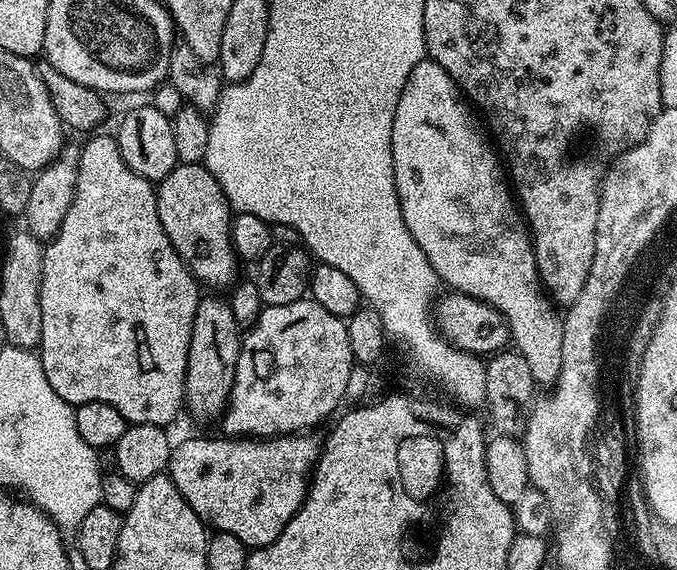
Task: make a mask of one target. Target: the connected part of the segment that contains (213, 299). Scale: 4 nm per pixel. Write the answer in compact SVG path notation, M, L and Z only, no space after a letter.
M220 294L201 295L198 310L194 314L184 379L184 404L186 412L194 419L212 420L215 416L217 419L223 413L234 384L241 339L242 326L234 318L234 310L228 305L227 299Z

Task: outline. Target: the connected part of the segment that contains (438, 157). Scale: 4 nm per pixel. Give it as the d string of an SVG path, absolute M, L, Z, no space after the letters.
M425 58L418 62L418 66L414 66L414 70L410 70L410 78L406 78L406 86L402 86L402 94L398 98L398 110L394 110L392 127L392 161L402 218L406 222L406 230L410 230L422 254L426 254L436 275L451 291L472 296L501 312L508 324L511 343L529 363L533 383L538 386L542 384L546 388L556 383L561 372L564 322L561 313L555 312L557 309L553 301L540 282L536 260L524 256L524 264L518 266L520 272L512 274L500 258L502 250L510 246L522 250L522 246L526 246L526 242L532 242L532 238L529 235L522 240L518 232L510 232L516 230L516 226L510 226L510 220L521 220L522 212L517 207L510 218L504 198L510 190L502 190L502 186L510 184L506 176L498 176L498 168L502 166L501 157L494 149L489 135L480 129L480 124L471 111L473 109L458 85L450 74L446 74L446 70L442 70L442 66L438 66L438 62Z

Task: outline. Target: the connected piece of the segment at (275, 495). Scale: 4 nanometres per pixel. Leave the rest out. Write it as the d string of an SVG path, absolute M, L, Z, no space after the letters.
M297 434L295 436L274 436L271 438L219 438L220 440L203 440L202 437L196 436L193 440L184 440L181 444L177 443L173 447L168 459L166 475L172 479L174 486L182 494L182 498L186 498L186 502L194 510L194 514L198 514L209 529L216 532L234 534L234 538L241 540L249 550L265 548L267 544L273 544L276 541L278 534L282 534L288 519L302 506L304 493L308 491L312 469L318 459L318 444L316 448L315 442L310 437L311 435L308 434Z

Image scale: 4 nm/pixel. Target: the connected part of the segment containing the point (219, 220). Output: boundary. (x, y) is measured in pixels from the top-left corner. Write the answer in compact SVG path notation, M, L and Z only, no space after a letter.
M177 163L176 168L166 174L166 178L158 181L155 190L158 222L162 222L166 238L170 238L184 265L201 285L209 284L212 287L209 289L212 290L224 290L220 289L224 287L227 289L237 279L238 257L232 246L234 212L229 208L222 186L218 186L214 174L210 174L203 163Z

